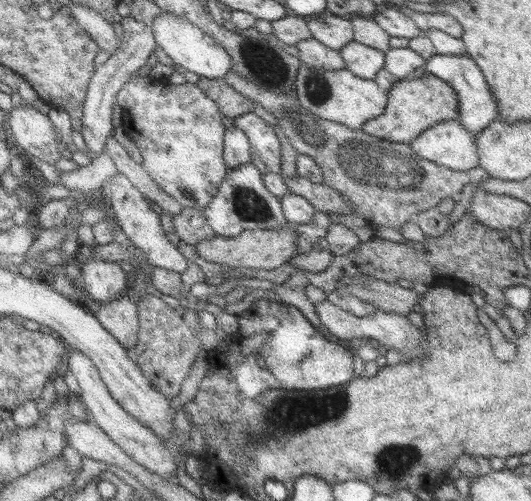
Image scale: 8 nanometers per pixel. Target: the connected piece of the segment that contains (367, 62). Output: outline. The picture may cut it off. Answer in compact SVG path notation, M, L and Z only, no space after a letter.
M355 40L344 45L339 51L343 58L345 69L356 77L375 80L377 72L384 68L385 54L382 50L363 45Z

